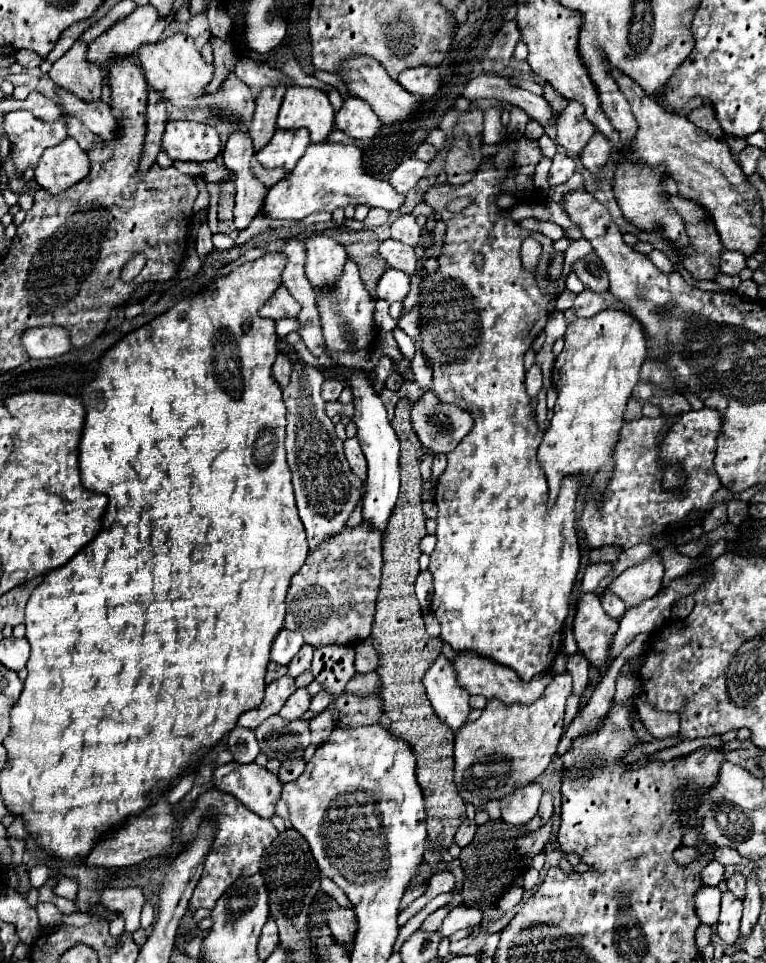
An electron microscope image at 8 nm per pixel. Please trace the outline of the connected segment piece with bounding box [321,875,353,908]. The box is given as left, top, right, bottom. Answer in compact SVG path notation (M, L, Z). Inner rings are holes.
M321 875L321 889L332 896L342 907L353 907L344 892L333 881L324 875Z

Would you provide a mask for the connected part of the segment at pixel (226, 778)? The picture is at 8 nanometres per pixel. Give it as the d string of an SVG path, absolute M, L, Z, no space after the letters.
M230 762L214 772L214 786L236 796L244 806L262 818L272 818L274 806L282 794L282 782L276 774L258 764Z

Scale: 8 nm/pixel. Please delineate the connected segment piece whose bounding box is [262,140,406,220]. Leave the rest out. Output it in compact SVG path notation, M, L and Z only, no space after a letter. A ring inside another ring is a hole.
M310 144L290 176L268 190L262 212L274 220L304 220L314 212L334 212L346 206L366 204L370 208L380 206L388 212L398 210L406 200L406 194L396 192L390 182L376 180L362 168L362 150L356 144Z

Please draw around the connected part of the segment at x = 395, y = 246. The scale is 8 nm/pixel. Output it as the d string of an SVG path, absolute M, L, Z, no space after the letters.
M384 240L380 244L380 254L388 262L390 268L402 270L406 274L414 274L418 260L416 260L416 252L412 250L412 246L404 246L396 240Z

